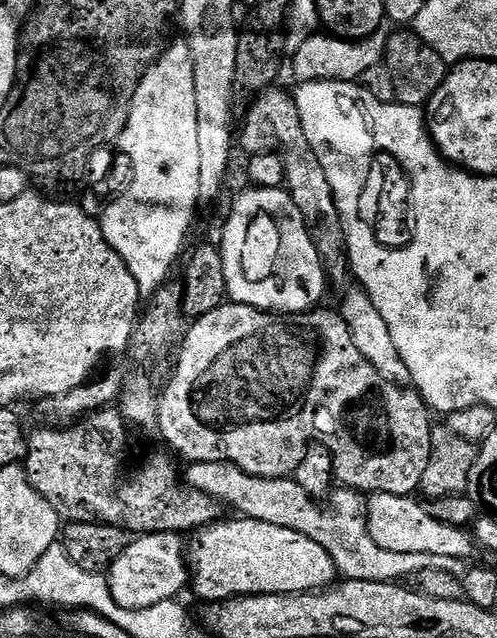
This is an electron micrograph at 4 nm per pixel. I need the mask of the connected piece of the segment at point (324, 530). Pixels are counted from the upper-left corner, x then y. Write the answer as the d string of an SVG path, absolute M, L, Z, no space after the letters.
M226 461L192 463L186 469L185 483L190 490L213 497L224 508L232 507L235 510L232 512L248 519L269 521L269 525L281 525L281 529L305 533L309 541L317 541L317 545L321 545L321 549L333 557L336 572L347 579L394 583L406 580L408 575L421 569L437 569L441 573L453 573L460 577L469 570L468 564L462 559L437 557L429 553L389 553L389 549L381 549L367 528L364 496L354 489L336 490L329 499L331 507L323 507L327 505L312 499L291 477L262 479Z

